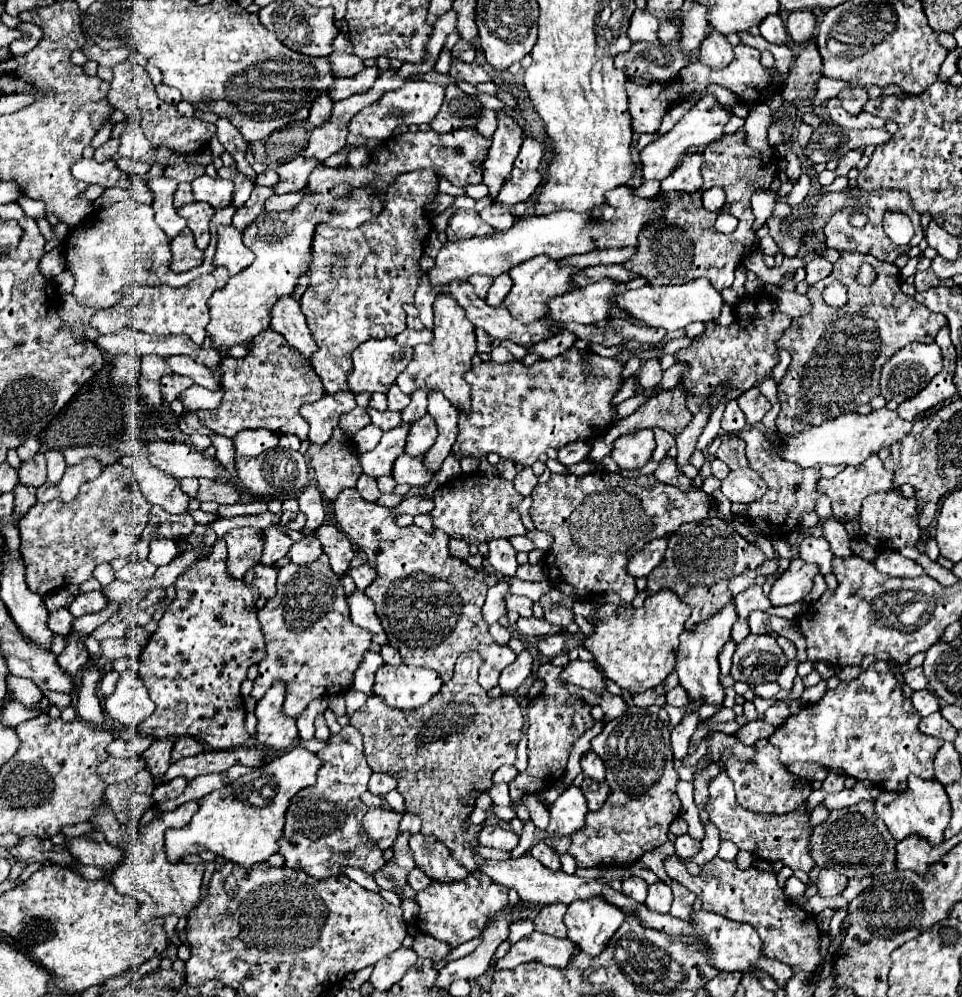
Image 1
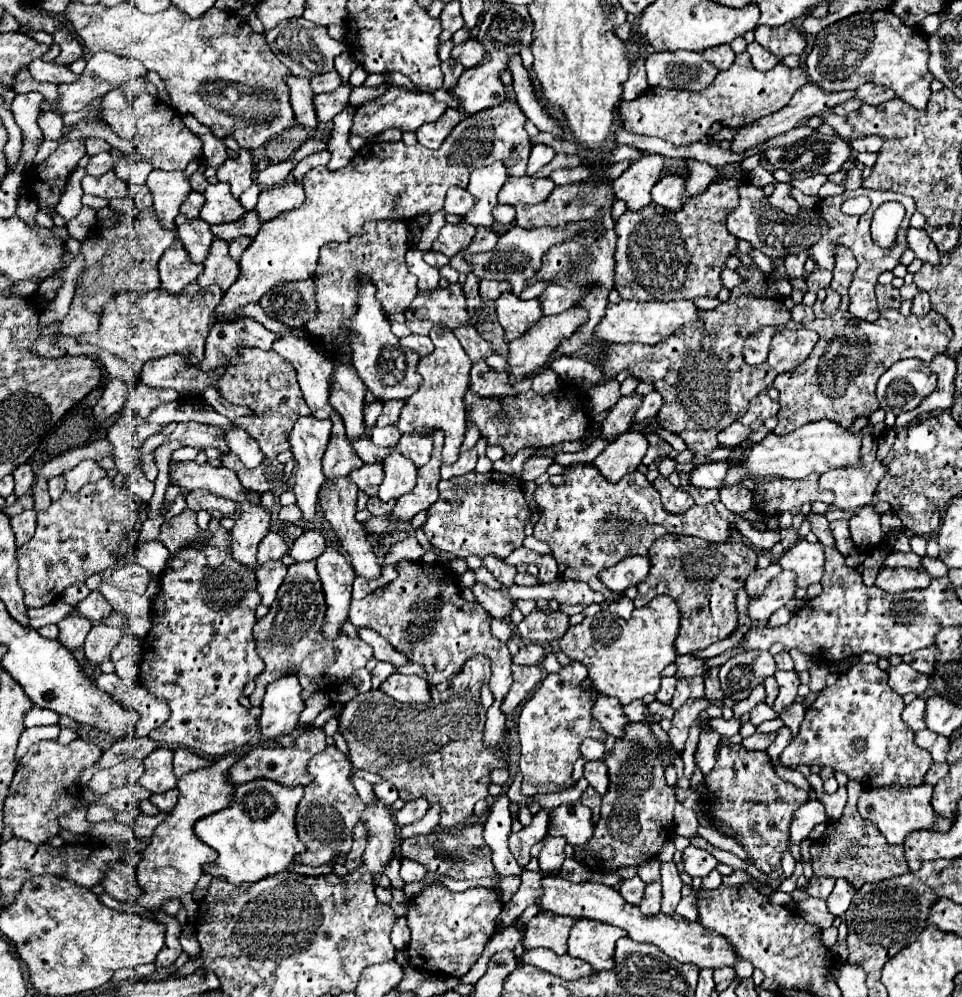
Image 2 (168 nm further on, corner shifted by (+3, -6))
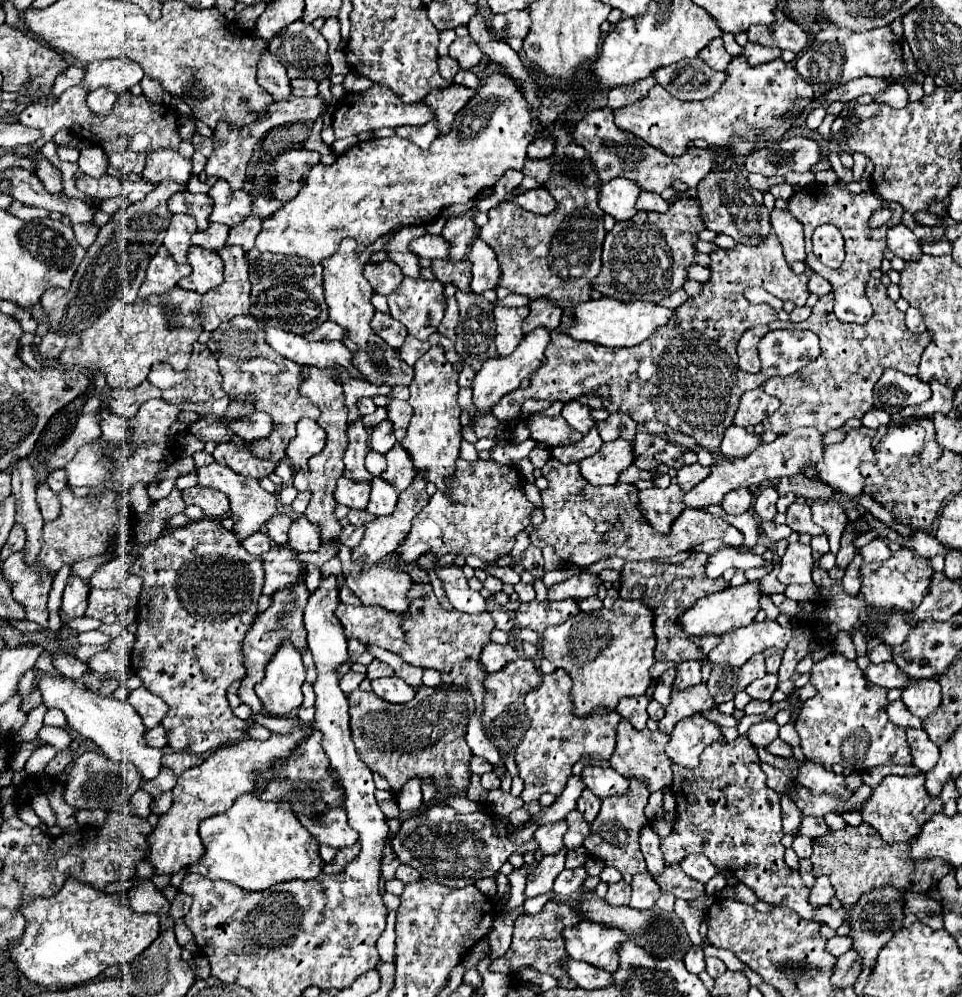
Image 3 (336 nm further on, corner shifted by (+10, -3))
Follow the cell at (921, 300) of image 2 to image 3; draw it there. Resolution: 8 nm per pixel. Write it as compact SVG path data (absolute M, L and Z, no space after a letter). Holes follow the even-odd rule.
M909 307L909 309L907 309L907 313L905 313L905 325L907 325L907 329L909 329L911 333L915 333L917 337L919 337L921 333L925 333L923 317L921 317L921 313L919 313L915 307Z

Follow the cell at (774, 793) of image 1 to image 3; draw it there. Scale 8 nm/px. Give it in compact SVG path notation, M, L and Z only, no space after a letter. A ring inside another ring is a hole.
M739 737L733 743L709 745L703 751L697 769L683 769L675 763L671 769L677 821L673 831L661 839L661 851L667 865L681 863L687 855L701 853L709 857L713 865L729 871L735 879L745 883L759 901L771 903L773 907L789 907L805 919L815 917L831 929L839 929L847 921L845 907L811 907L807 901L809 889L799 873L785 865L785 847L781 845L781 795L767 787L757 751L747 737Z

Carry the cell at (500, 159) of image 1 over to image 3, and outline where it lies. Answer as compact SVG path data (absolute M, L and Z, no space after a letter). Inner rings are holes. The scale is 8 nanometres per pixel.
M469 211L467 215L459 215L455 219L449 219L441 231L441 237L445 237L445 241L449 241L451 249L449 249L449 261L461 261L465 259L465 255L469 253L469 247L475 239L477 227L473 225L473 211Z

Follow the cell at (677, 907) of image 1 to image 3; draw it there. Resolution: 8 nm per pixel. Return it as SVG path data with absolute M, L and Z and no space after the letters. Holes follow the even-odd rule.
M645 825L645 829L641 829L641 841L639 843L641 843L641 853L645 857L649 873L653 873L653 875L663 873L665 861L663 861L661 849L659 849L659 835L649 825Z

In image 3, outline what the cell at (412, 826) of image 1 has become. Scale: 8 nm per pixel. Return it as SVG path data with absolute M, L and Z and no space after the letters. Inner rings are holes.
M417 777L413 781L405 783L405 789L401 789L401 795L397 797L399 807L403 813L413 813L417 811L423 801L421 801L421 781L417 781Z

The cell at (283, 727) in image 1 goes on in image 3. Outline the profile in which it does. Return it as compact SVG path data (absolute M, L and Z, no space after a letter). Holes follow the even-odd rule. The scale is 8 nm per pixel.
M283 641L279 645L279 651L269 661L265 677L255 687L255 691L269 715L289 717L291 711L301 707L303 703L303 681L305 667L301 661L301 653L289 641Z

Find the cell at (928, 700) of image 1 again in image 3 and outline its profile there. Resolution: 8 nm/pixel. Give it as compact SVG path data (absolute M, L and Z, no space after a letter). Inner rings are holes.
M901 699L889 703L887 715L889 715L889 721L895 723L895 725L899 725L899 727L905 727L905 729L907 729L907 727L921 727L921 719L919 719L919 717L913 717L913 715L905 709L905 705L903 705Z

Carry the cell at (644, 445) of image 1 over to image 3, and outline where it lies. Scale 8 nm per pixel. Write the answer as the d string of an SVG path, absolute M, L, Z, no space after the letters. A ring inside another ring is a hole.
M625 439L603 443L601 449L579 463L581 477L591 485L613 485L619 473L633 463L633 447Z

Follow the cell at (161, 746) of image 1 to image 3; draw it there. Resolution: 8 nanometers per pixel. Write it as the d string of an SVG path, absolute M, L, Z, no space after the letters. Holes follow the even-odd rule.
M163 767L161 773L159 773L159 777L155 777L153 781L143 781L143 783L141 783L141 789L149 791L153 797L159 797L161 793L171 791L175 783L177 783L177 777L175 777L173 773L169 773L169 769Z

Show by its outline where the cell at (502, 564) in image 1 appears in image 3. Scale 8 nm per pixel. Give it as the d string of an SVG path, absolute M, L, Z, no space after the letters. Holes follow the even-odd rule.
M477 569L477 571L475 571L475 577L477 577L477 579L483 583L483 587L485 587L487 591L491 591L491 593L499 593L501 587L503 587L503 583L501 583L499 579L487 575L483 569Z

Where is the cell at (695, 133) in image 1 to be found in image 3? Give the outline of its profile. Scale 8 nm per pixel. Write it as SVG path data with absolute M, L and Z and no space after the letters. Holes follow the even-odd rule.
M617 177L599 187L599 207L615 221L629 221L635 211L635 201L641 189L637 183Z

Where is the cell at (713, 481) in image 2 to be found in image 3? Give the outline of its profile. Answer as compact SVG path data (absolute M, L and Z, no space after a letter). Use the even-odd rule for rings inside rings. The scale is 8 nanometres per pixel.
M699 463L695 465L683 465L679 471L677 471L677 485L681 487L683 493L691 491L699 481L703 481L705 477L709 477L711 469L709 467L703 467Z

